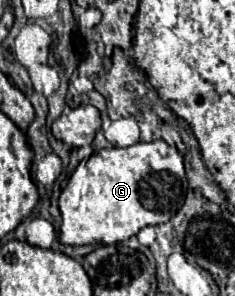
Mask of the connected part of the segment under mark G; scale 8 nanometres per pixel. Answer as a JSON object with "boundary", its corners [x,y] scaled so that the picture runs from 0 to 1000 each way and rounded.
{"boundary":[[[698,473],[400,514],[366,547],[357,581],[315,581],[255,655],[255,818],[306,831],[485,824],[545,811],[613,764],[715,750],[783,689],[800,635],[800,608],[783,601],[774,527]]]}

